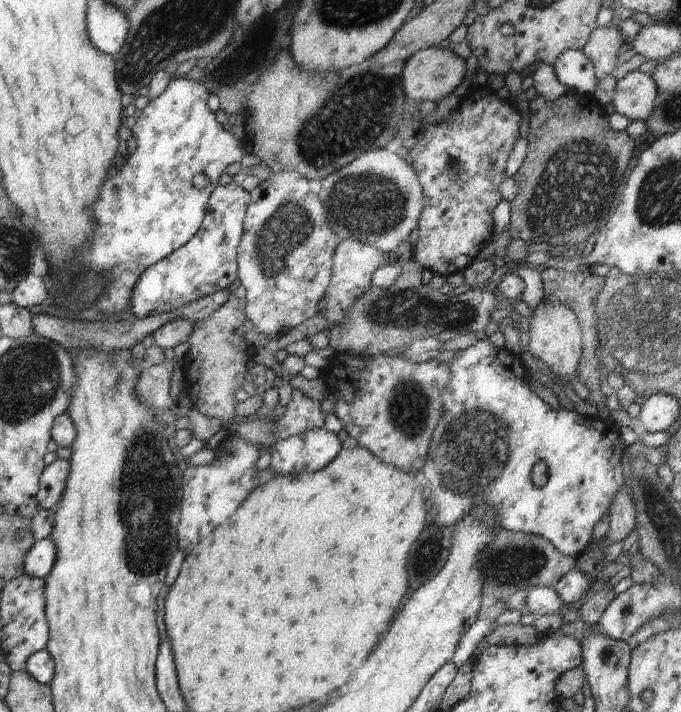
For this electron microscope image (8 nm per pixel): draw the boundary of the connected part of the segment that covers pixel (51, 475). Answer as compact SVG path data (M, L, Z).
M56 459L48 464L39 478L36 500L39 510L54 510L63 495L65 482L69 473L69 462Z

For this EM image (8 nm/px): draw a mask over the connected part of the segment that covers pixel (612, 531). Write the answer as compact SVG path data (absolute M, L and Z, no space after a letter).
M629 489L620 491L611 502L607 515L610 516L606 544L624 540L635 528L635 510L633 500L630 498Z

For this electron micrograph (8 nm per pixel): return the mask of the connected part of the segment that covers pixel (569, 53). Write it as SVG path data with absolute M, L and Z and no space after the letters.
M565 50L552 65L558 80L568 90L593 94L598 88L599 80L596 78L594 65L583 51Z

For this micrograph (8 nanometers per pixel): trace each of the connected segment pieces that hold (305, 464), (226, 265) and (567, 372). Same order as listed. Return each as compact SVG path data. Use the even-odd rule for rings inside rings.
M308 429L290 438L276 441L269 449L269 468L276 475L316 472L328 466L340 452L337 433L321 429Z
M234 181L216 186L200 230L187 243L141 274L133 288L130 314L145 319L152 314L169 313L228 289L237 278L237 248L244 234L244 219L250 201L251 194Z
M540 303L533 309L530 317L528 336L530 339L525 349L546 362L547 366L558 374L561 383L577 380L577 367L583 349L583 332L571 308L564 303Z

